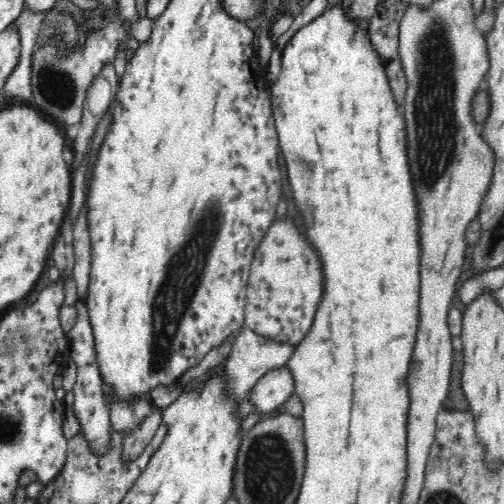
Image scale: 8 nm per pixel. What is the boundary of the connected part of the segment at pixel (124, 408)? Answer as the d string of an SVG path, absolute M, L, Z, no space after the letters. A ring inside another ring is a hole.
M112 396L112 404L109 405L110 420L115 432L128 435L132 430L136 430L152 414L154 405L146 400L136 400L136 402L117 402Z

